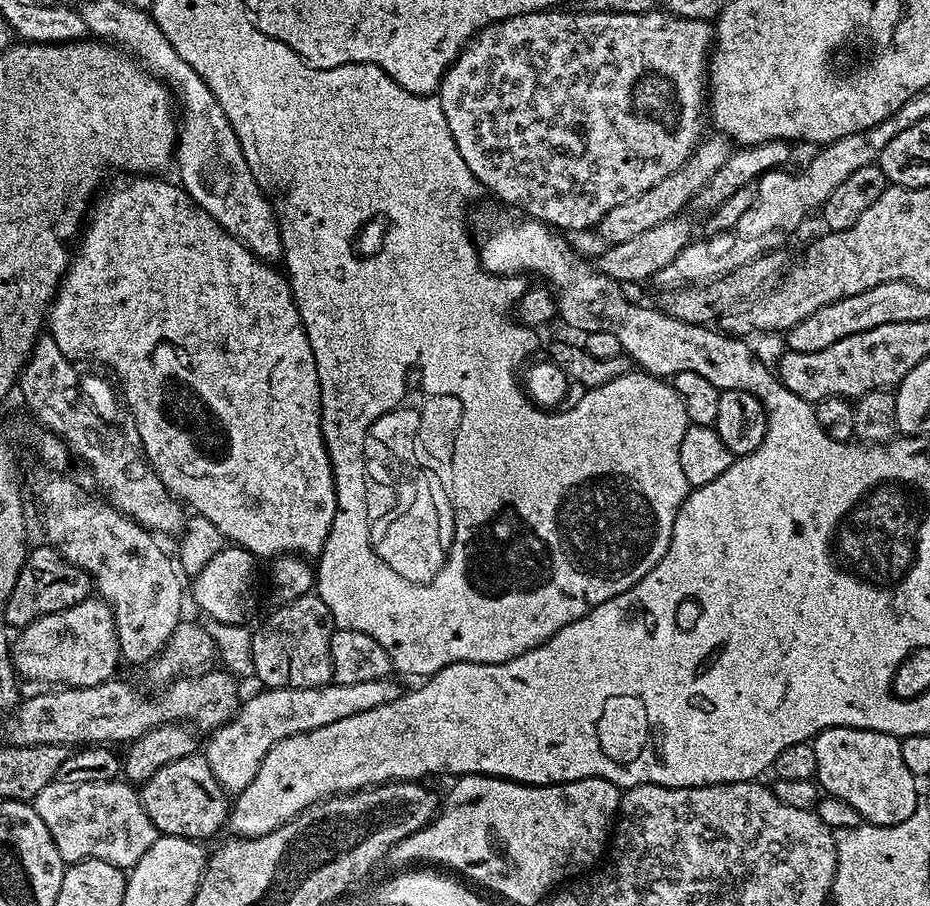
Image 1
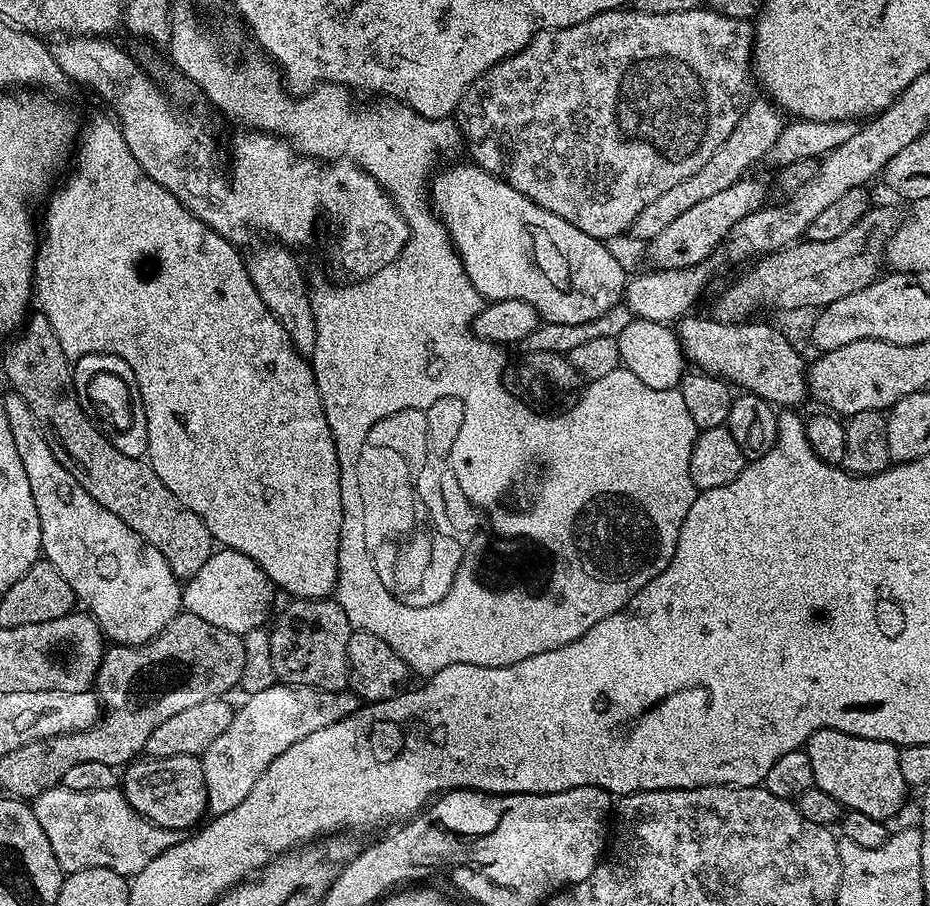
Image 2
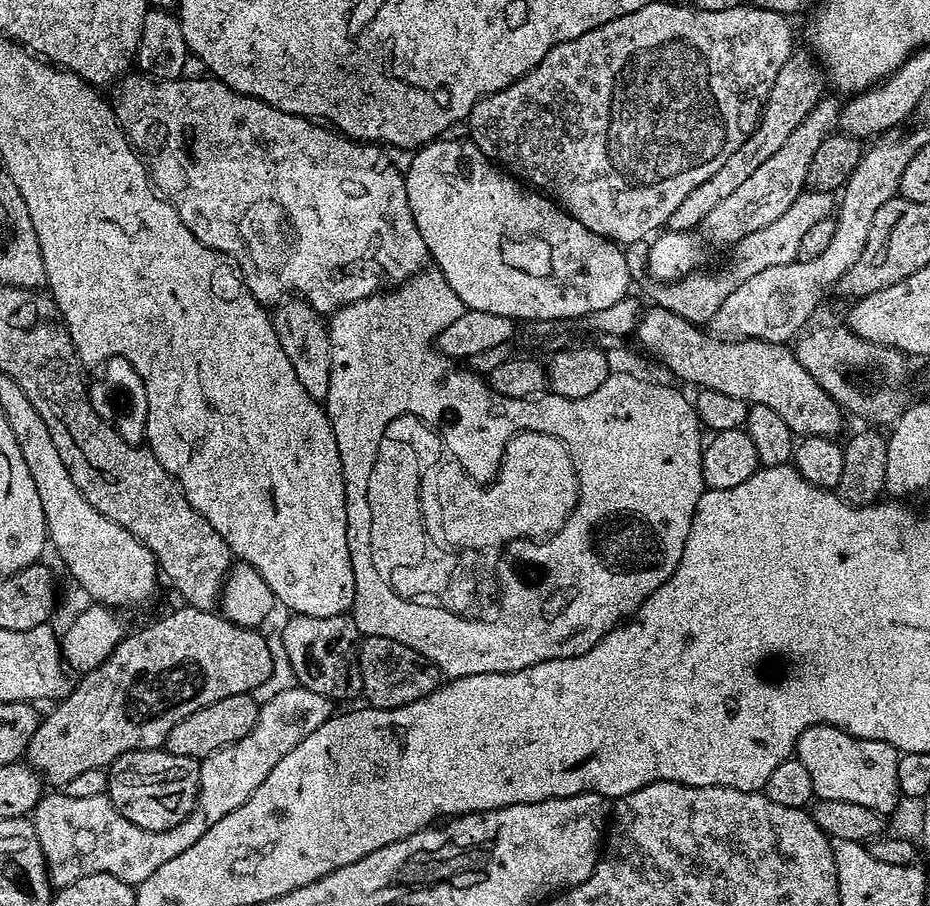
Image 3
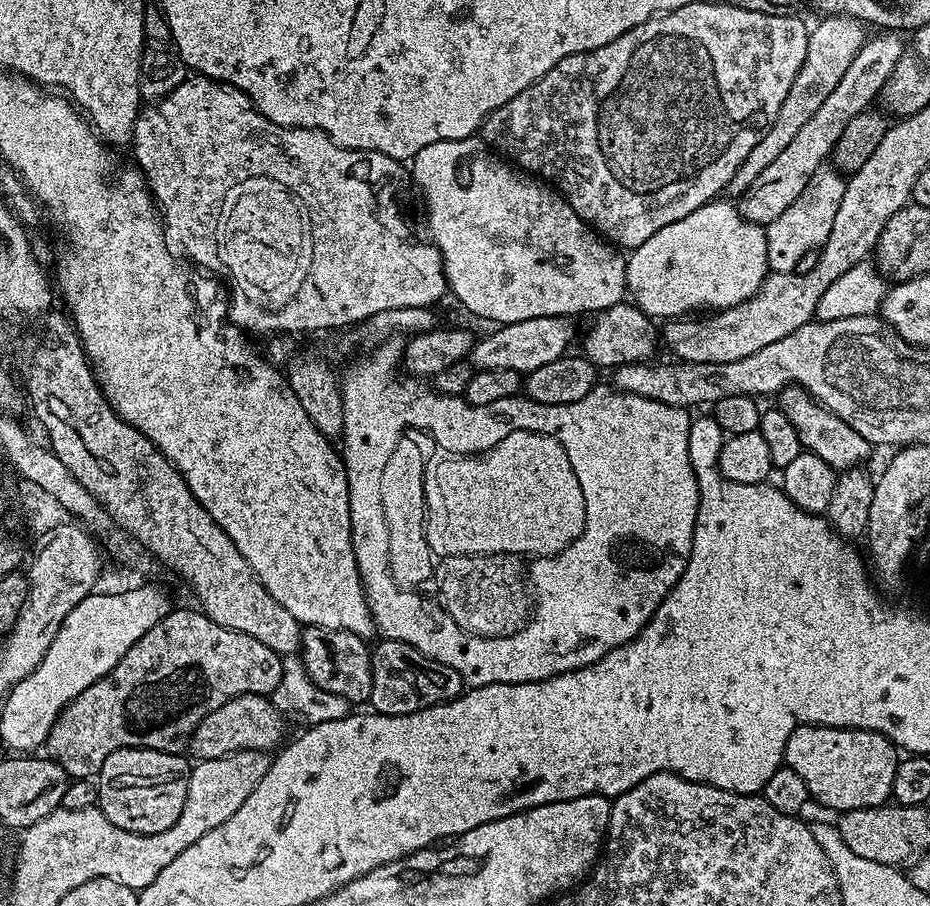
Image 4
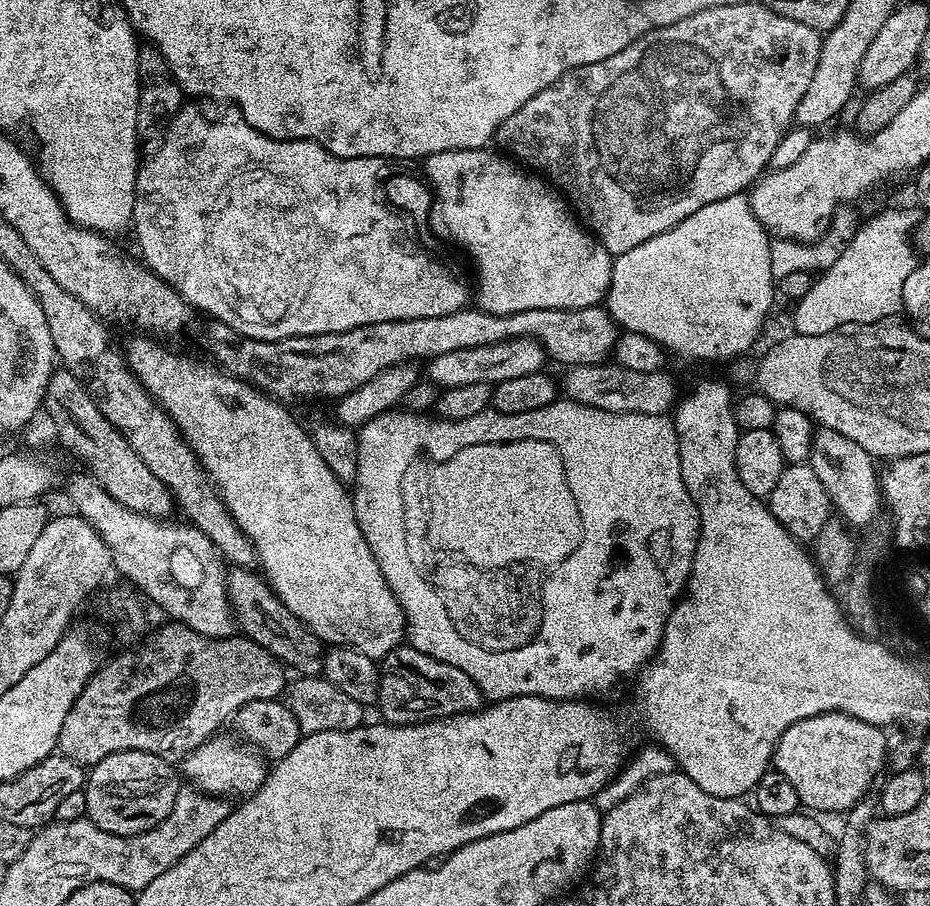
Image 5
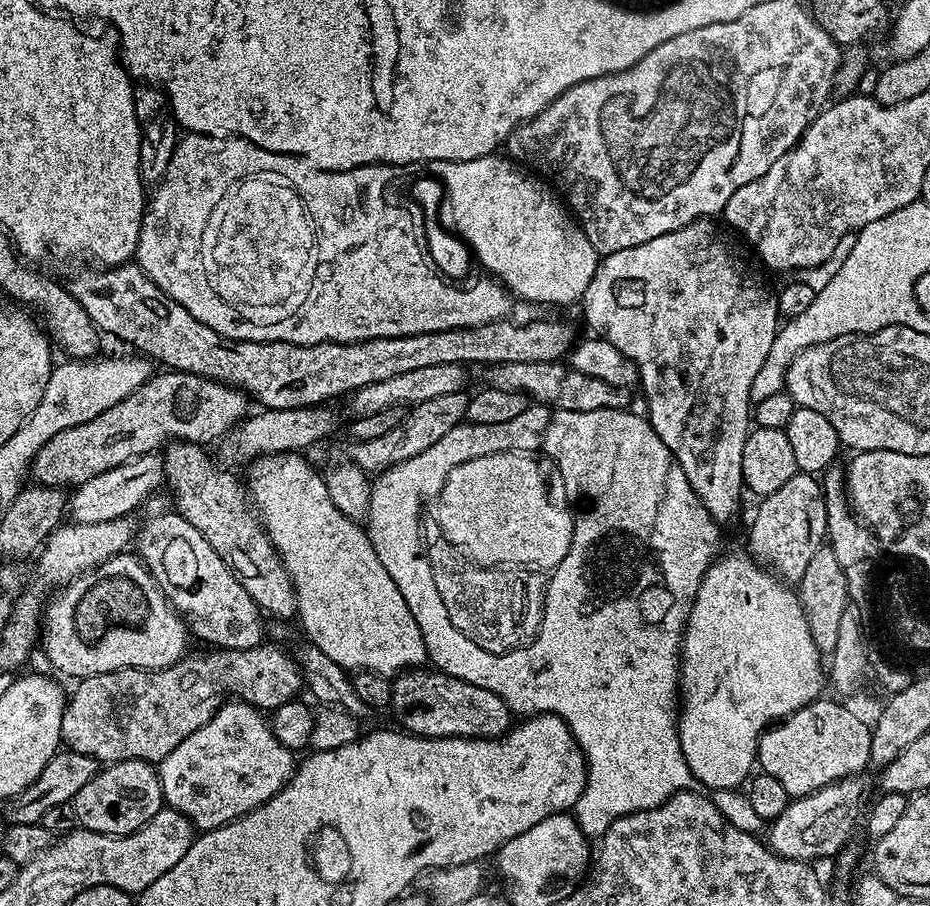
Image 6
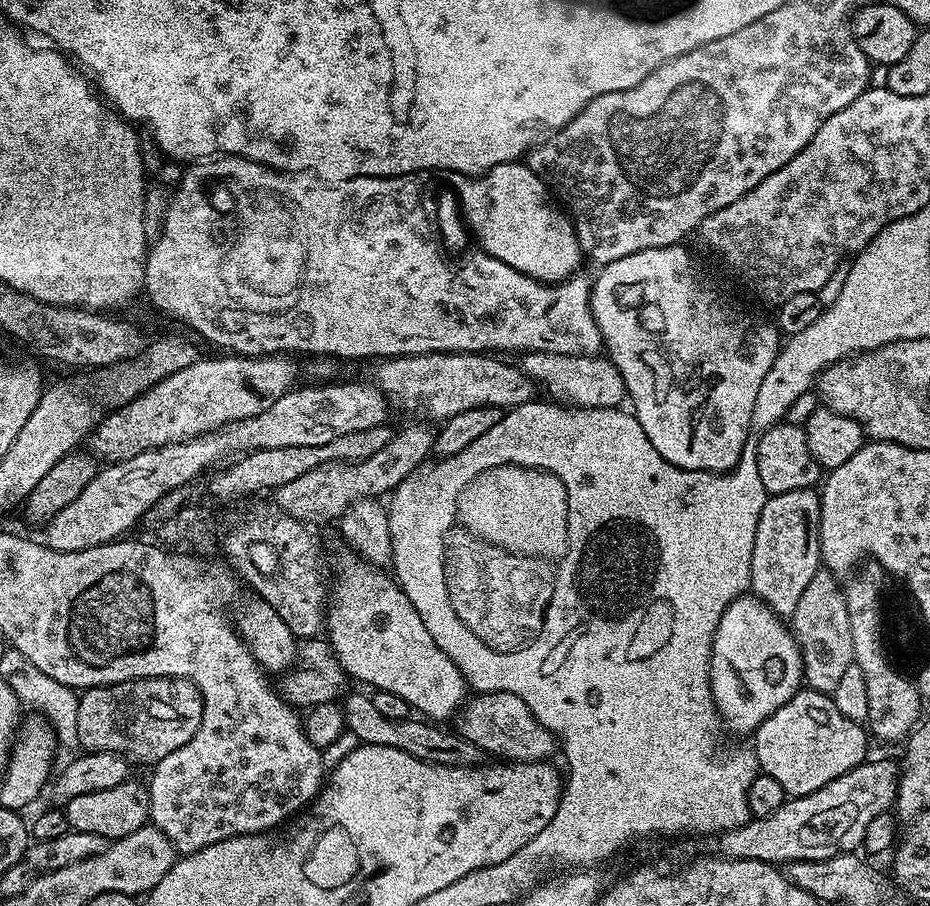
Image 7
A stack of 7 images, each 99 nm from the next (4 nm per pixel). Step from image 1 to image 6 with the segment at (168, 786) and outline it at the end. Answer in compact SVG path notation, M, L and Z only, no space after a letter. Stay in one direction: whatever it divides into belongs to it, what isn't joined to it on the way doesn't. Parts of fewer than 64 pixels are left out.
M118 760L101 767L96 776L90 778L90 782L86 782L86 786L82 786L82 790L78 790L78 794L70 802L74 806L79 827L107 836L128 836L137 832L143 824L150 822L150 818L154 818L154 814L158 814L160 809L165 807L159 771L146 760Z

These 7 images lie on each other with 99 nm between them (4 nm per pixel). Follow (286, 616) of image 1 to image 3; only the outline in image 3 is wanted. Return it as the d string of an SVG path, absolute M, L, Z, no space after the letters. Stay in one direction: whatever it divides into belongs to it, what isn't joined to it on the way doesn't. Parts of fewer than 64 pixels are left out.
M292 614L287 617L280 632L289 664L293 668L295 683L301 688L314 690L327 700L352 700L362 693L360 673L360 642L362 633L351 615L341 614L330 618L314 618Z

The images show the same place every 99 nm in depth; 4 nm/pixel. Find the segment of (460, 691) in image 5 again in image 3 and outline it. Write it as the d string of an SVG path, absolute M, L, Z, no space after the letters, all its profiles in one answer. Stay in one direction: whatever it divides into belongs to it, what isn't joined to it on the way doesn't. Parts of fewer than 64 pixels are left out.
M364 636L360 642L360 673L362 674L362 696L373 708L397 708L406 706L442 683L442 673L438 666L431 664L422 654L410 650L394 638Z

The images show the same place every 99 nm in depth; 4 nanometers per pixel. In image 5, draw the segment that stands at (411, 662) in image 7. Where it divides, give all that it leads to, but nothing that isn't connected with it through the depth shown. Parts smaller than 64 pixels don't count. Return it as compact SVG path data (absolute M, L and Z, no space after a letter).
M144 334L137 335L137 337L137 340L129 342L128 352L126 348L128 367L143 382L144 388L152 395L152 399L156 401L157 405L163 408L170 419L176 423L185 442L194 450L194 454L200 460L200 467L208 473L212 483L216 485L216 490L224 500L224 505L230 510L234 522L255 546L259 571L262 573L263 579L267 580L269 588L276 593L276 597L325 645L357 648L359 652L377 662L383 660L386 654L390 654L390 650L401 647L406 640L404 611L398 598L394 598L390 586L386 586L386 580L382 578L382 570L378 566L374 554L370 554L370 546L366 546L366 538L362 538L362 530L358 530L358 518L354 514L349 489L346 487L345 481L338 480L334 472L330 470L330 466L326 466L322 454L318 454L318 450L314 446L309 429L303 428L292 417L293 409L281 404L278 400L273 400L265 392L255 388L253 384L239 380L237 376L231 376L229 372L224 371L223 367L217 366L215 363L209 362L207 364L206 361L195 360L192 356L179 356L178 353L163 348L160 345L163 343L159 339L149 338Z

